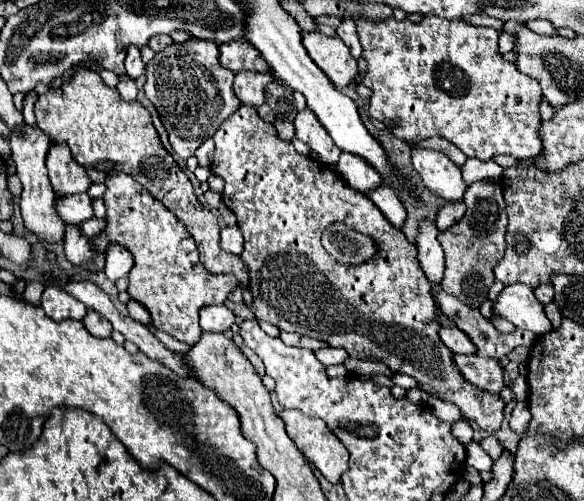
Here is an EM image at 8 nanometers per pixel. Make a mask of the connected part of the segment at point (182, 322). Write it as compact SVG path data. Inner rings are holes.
M109 171L105 187L105 229L91 239L93 251L107 253L111 245L125 247L135 257L135 267L129 273L129 297L151 313L157 329L177 341L195 345L201 337L199 309L225 303L227 295L237 287L237 279L207 271L199 261L197 247L185 225L129 175Z

